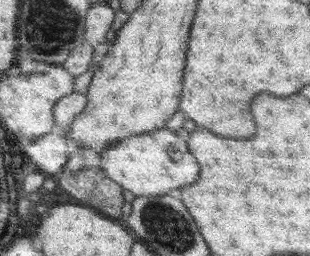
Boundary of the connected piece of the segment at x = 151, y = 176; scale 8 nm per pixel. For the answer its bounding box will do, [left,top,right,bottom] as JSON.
[100,127,202,196]

